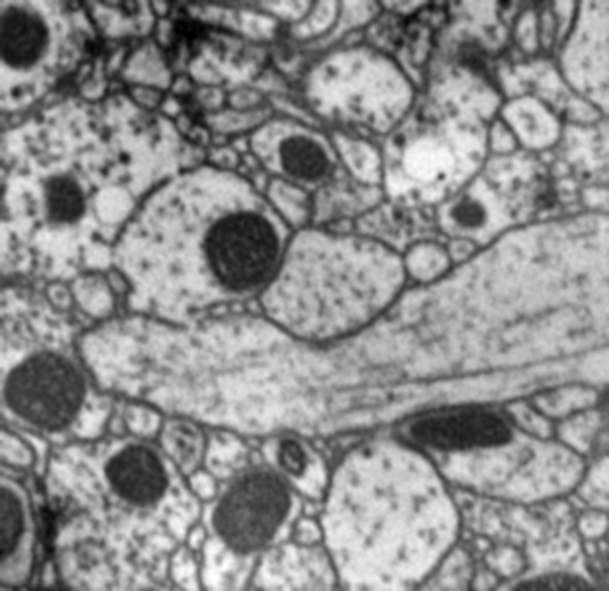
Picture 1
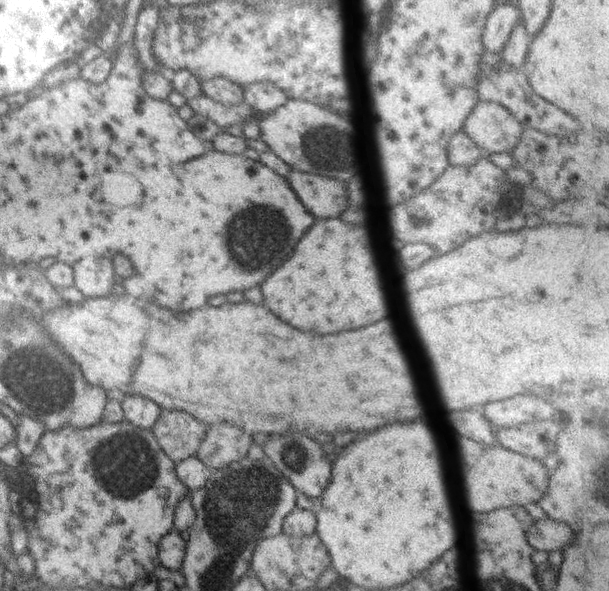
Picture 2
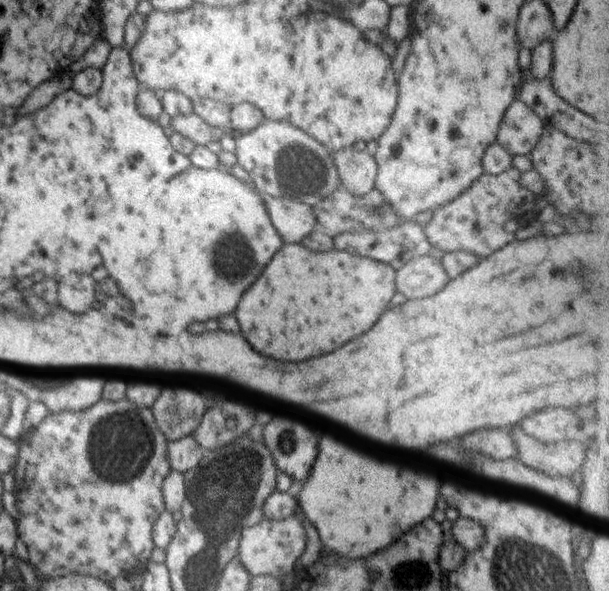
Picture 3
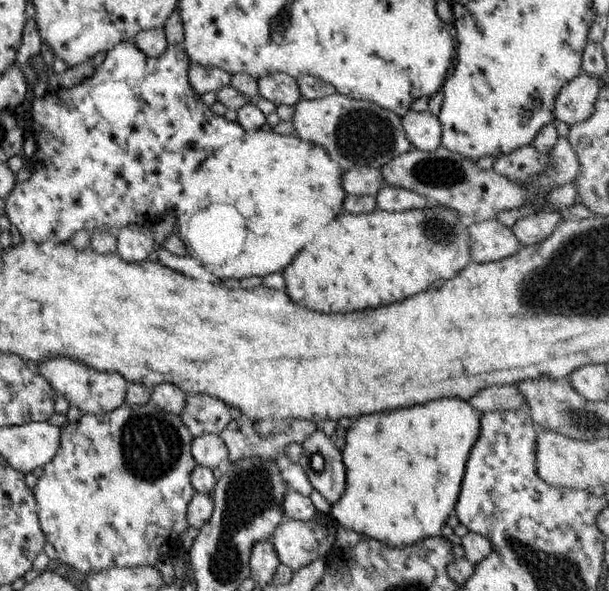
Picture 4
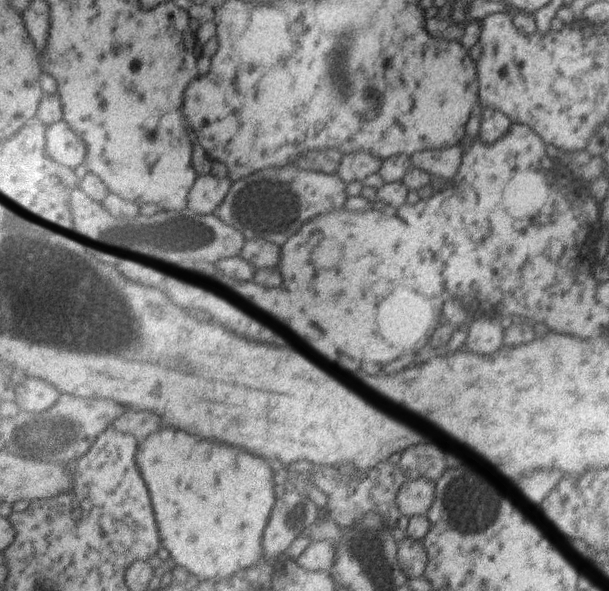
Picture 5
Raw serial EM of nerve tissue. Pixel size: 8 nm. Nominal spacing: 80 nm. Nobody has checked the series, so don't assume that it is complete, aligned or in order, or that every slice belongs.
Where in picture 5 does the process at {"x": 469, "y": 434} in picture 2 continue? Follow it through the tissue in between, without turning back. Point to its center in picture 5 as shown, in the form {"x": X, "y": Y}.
{"x": 141, "y": 424}

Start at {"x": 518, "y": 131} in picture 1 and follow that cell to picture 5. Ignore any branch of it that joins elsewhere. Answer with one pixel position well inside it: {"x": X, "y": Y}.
{"x": 64, "y": 148}

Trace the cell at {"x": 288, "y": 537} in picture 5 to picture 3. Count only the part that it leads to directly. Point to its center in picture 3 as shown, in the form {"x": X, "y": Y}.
{"x": 293, "y": 448}

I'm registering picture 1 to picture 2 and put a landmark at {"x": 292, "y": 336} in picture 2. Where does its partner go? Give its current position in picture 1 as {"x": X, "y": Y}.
{"x": 294, "y": 344}

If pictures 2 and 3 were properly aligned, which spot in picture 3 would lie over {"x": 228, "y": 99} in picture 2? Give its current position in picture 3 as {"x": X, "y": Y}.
{"x": 209, "y": 114}

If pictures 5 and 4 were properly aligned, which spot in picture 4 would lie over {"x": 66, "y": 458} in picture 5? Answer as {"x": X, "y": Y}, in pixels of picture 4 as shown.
{"x": 554, "y": 439}

